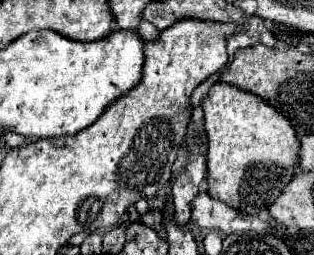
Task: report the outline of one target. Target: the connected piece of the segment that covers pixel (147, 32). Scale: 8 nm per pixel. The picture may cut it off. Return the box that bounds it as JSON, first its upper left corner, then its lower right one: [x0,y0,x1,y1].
[137,19,160,40]

